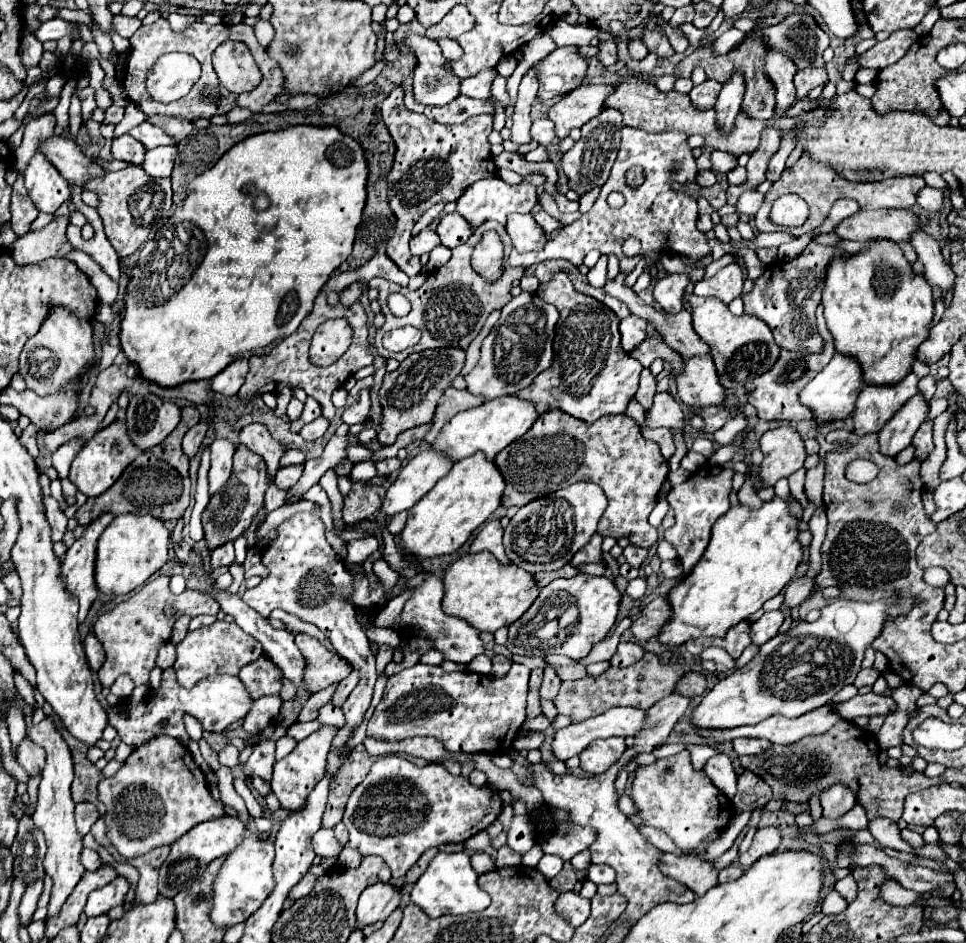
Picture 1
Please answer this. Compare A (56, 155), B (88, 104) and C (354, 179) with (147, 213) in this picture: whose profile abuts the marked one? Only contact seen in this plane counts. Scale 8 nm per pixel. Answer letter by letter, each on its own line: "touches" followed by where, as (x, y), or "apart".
A: touches (95, 178)
B: apart
C: touches (150, 234)

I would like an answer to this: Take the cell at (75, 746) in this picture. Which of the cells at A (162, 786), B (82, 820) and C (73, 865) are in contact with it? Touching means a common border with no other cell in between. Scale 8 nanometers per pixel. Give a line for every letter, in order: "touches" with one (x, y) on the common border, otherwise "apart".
A: touches (99, 799)
B: touches (92, 803)
C: touches (72, 759)

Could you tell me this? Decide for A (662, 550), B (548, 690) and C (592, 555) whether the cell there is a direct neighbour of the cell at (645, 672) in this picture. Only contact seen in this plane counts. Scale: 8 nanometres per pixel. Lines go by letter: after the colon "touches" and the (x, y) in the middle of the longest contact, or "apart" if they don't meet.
A: apart
B: touches (558, 689)
C: apart

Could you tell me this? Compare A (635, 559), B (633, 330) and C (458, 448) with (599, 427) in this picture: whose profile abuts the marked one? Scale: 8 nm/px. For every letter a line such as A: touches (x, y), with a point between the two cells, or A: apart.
A: touches (638, 546)
B: apart
C: touches (517, 439)

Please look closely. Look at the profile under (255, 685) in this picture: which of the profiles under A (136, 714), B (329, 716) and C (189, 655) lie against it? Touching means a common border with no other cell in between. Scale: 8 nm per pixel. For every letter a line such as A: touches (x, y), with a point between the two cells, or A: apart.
A: touches (246, 687)
B: apart
C: touches (248, 664)

